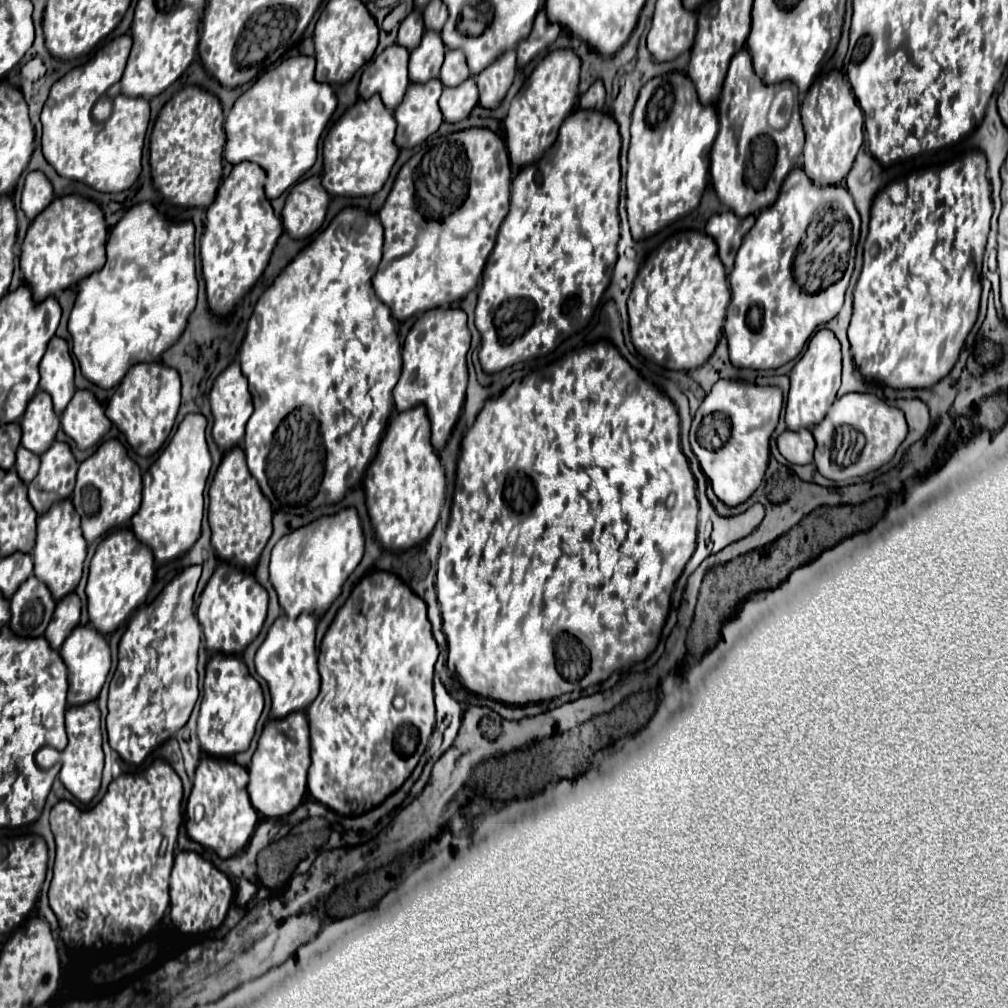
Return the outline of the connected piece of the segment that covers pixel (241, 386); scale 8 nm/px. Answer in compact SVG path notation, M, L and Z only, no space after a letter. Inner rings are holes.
M231 362L213 382L213 388L209 392L209 404L211 404L211 412L213 412L213 440L217 442L217 446L227 452L233 446L237 446L243 440L245 434L245 424L249 420L249 416L253 414L253 402L251 402L251 394L247 390L247 378L241 374L239 362Z

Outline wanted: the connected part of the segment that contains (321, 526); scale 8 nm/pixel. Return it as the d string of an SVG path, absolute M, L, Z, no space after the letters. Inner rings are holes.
M355 508L339 510L333 516L321 516L307 526L283 536L271 550L271 584L277 590L279 604L293 620L301 612L325 614L339 596L343 582L363 558L363 530Z

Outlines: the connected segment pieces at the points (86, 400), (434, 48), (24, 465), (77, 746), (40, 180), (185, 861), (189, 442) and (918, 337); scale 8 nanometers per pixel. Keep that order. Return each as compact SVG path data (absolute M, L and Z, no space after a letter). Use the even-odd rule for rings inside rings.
M77 390L75 396L71 398L71 402L67 404L65 412L61 414L61 428L63 428L63 432L65 432L69 438L75 440L75 444L77 444L79 450L87 450L87 448L95 446L95 444L109 432L111 422L109 422L109 418L105 416L103 406L97 402L97 398L95 398L93 392L89 392L89 390Z
M427 30L421 38L421 44L415 50L411 50L409 56L411 82L427 82L431 78L439 78L443 54L445 54L445 44L441 36L433 30Z
M19 446L17 448L17 460L15 460L15 468L17 468L17 474L19 478L29 484L35 476L37 476L37 470L39 470L39 456L29 452L27 448Z
M87 702L85 706L71 706L65 712L65 726L69 744L61 752L61 772L59 778L63 786L83 804L91 802L91 798L99 792L101 786L101 772L103 772L103 750L101 750L101 728L99 728L101 712L97 702Z
M29 172L23 186L23 198L21 198L21 210L29 220L33 220L49 202L53 200L53 186L45 178L43 172Z
M181 850L175 854L169 894L173 924L181 932L205 932L217 928L223 922L233 898L233 888L227 874L217 870L209 860L205 860L197 852Z
M187 414L183 418L171 442L151 464L149 468L151 482L143 486L141 508L131 518L135 536L153 550L153 556L159 562L185 554L201 534L203 490L211 470L211 456L205 442L205 428L207 420L203 414Z
M975 150L967 156L963 156L959 162L943 168L939 174L935 174L935 182L921 188L919 186L909 186L907 182L899 182L893 186L883 188L871 206L871 224L869 224L869 234L864 244L863 270L861 276L855 284L853 292L853 316L849 324L849 342L851 342L851 352L853 360L859 368L859 372L869 378L869 380L879 380L891 388L929 388L937 384L941 378L945 378L953 364L959 358L959 352L963 348L963 342L973 328L979 312L980 298L982 292L982 263L984 251L987 243L987 234L989 234L989 220L993 214L993 202L991 199L991 186L987 178L987 158L981 150Z

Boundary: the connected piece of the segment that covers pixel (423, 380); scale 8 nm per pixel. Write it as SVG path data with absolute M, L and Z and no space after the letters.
M433 308L427 310L421 320L409 330L405 344L403 344L403 372L393 388L393 398L395 398L395 408L397 412L409 410L413 406L423 404L427 408L431 426L433 426L433 448L439 452L443 450L447 438L451 436L451 430L459 418L459 412L463 408L465 400L465 388L467 388L467 364L465 356L469 352L471 344L471 334L467 328L467 314L459 308Z

